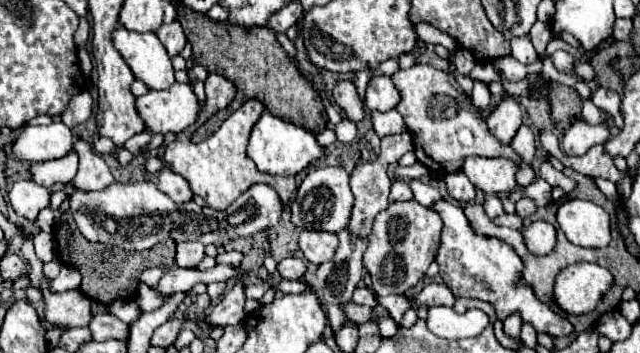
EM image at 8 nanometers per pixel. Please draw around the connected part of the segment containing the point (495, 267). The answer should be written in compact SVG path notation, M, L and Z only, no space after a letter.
M444 199L432 203L430 209L434 209L444 223L442 235L440 235L440 249L436 255L436 263L440 265L440 277L454 291L456 297L472 297L472 299L490 303L500 321L504 321L504 317L512 313L520 313L522 323L530 323L538 333L548 333L552 337L564 337L574 331L570 321L554 313L540 299L536 299L530 287L518 285L518 277L524 265L510 245L494 237L476 235L468 219L464 217L462 209Z

